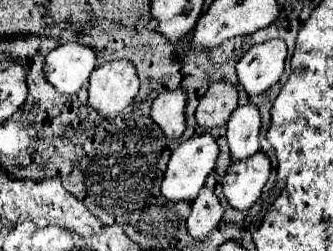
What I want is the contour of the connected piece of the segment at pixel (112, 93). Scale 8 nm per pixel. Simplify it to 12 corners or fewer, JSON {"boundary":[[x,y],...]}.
{"boundary":[[128,60],[90,74],[88,104],[102,116],[120,114],[138,94]]}

